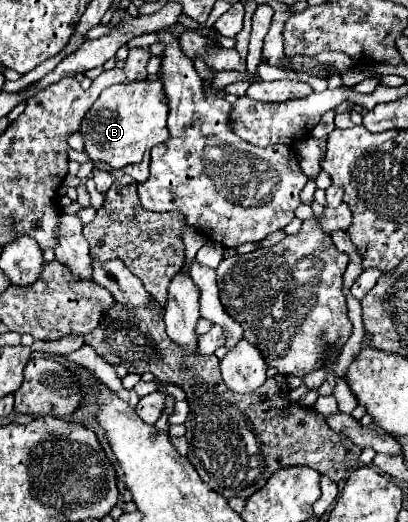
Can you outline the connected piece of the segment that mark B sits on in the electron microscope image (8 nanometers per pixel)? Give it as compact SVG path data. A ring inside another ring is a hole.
M140 80L110 86L84 116L80 132L90 160L104 160L112 168L140 162L146 150L166 140L166 98L160 82Z

